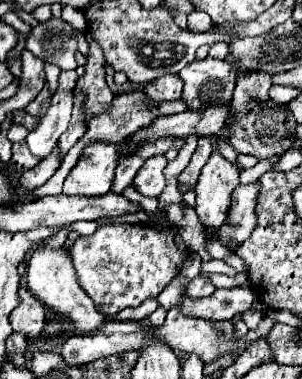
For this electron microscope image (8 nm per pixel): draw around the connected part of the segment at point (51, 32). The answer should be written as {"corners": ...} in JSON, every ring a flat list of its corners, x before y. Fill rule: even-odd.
{"corners":[[49,17,45,23,33,27,27,35,25,49,45,63,57,65,61,71,77,69,77,29,61,17]]}

